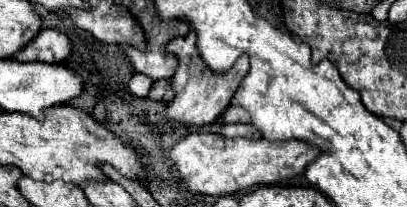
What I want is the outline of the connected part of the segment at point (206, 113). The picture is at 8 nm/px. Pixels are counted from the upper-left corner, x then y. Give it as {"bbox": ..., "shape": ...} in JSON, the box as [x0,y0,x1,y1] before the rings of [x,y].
{"bbox":[167,29,249,125],"shape":[[[191,29],[189,35],[185,37],[177,37],[173,41],[167,43],[167,51],[169,53],[175,53],[179,57],[179,67],[177,67],[177,73],[173,75],[173,89],[175,89],[175,99],[169,103],[167,107],[167,115],[175,121],[181,121],[181,123],[189,123],[189,125],[205,125],[205,123],[211,123],[215,117],[219,117],[233,93],[237,91],[241,79],[247,75],[249,71],[249,57],[247,55],[241,55],[237,59],[237,63],[233,65],[233,71],[227,71],[227,73],[215,73],[213,69],[209,69],[199,51],[197,51],[197,35],[195,31]]]}

